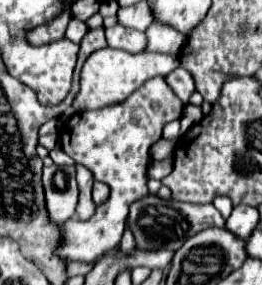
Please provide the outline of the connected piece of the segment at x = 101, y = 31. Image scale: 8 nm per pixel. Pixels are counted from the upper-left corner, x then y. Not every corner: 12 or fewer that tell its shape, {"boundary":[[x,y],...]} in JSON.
{"boundary":[[105,27],[91,29],[81,41],[75,73],[93,51],[107,47]]}

